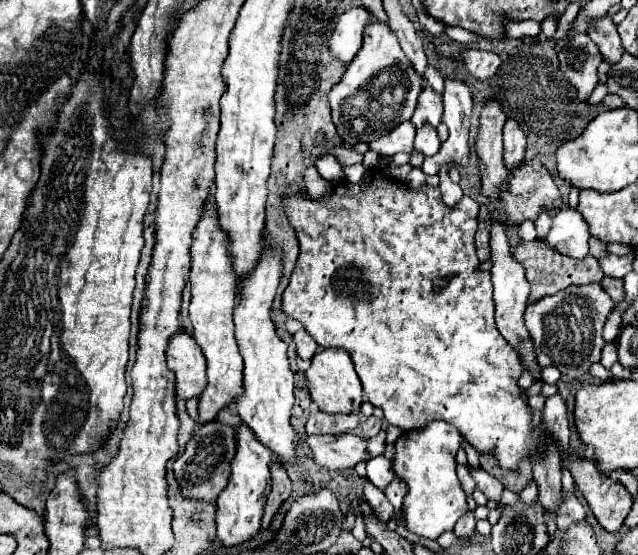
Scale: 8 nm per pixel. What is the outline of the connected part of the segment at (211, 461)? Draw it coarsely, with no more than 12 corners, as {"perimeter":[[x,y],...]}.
{"perimeter":[[233,427],[197,429],[173,463],[181,493],[217,501],[237,453]]}

